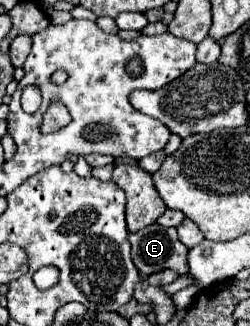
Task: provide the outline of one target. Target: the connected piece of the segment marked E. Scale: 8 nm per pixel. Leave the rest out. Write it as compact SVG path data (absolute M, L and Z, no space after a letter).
M159 224L145 226L143 230L129 234L133 246L131 258L141 276L161 272L165 268L175 270L177 274L187 274L187 252L189 248L177 238L175 228L165 228Z

